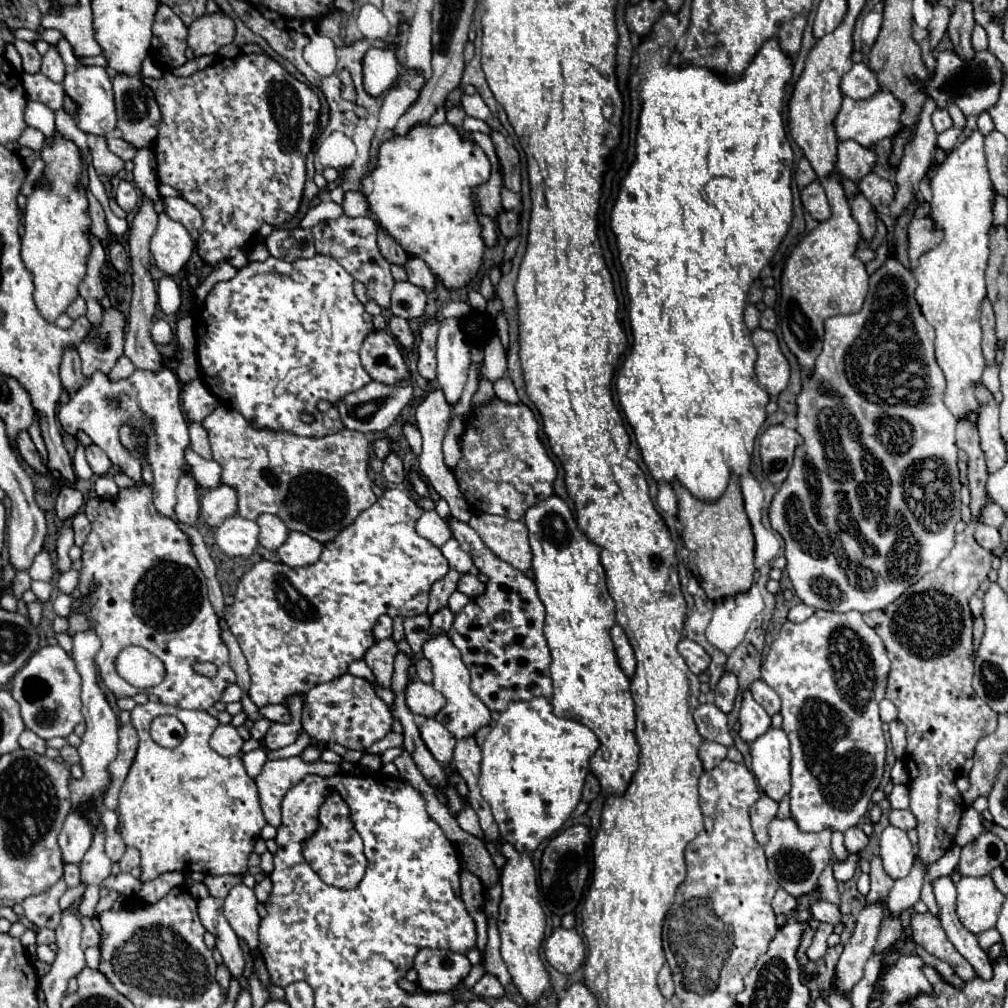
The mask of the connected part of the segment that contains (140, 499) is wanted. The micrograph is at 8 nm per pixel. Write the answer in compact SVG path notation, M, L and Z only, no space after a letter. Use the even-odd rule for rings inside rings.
M148 465L142 469L142 477L144 477L144 483L146 483L146 485L138 485L138 489L120 489L120 493L118 493L118 497L112 501L112 505L102 505L102 509L100 509L98 515L90 515L92 511L88 511L88 519L90 519L90 523L92 523L92 531L90 531L86 543L82 545L82 551L84 551L84 553L82 553L82 569L80 569L78 585L76 585L76 589L74 589L74 593L72 593L74 609L72 609L72 613L68 615L68 635L76 635L76 633L80 633L80 631L94 631L94 633L100 637L102 649L96 653L94 659L96 659L96 665L98 665L100 679L102 679L104 687L106 687L108 691L112 691L114 697L132 697L132 695L136 695L136 693L146 693L146 695L156 695L156 697L160 697L160 701L166 703L166 705L174 705L174 707L180 707L180 709L206 711L208 707L212 707L212 705L220 699L222 691L224 691L228 685L232 685L232 683L236 681L236 673L232 671L232 667L230 667L230 663L228 663L228 647L226 647L226 643L222 641L220 617L216 615L214 607L212 607L210 601L208 601L206 579L204 579L204 573L200 571L200 565L198 565L196 557L192 555L192 541L190 541L188 535L178 527L178 523L176 523L174 519L160 515L160 513L156 511L156 507L152 505L152 495L150 495L150 493L152 493L152 487L150 487L150 483L152 483L152 473L150 473ZM80 605L88 605L90 609L88 609L88 611L78 611ZM128 645L140 645L140 647L148 649L150 653L154 653L158 659L162 659L162 663L166 665L166 677L164 677L164 681L162 681L160 685L150 687L150 689L146 689L146 691L140 691L140 689L132 687L130 683L126 683L126 681L116 673L116 669L114 669L114 659L116 659L116 655L118 655L124 647L128 647ZM206 661L218 665L218 673L216 673L214 677L200 675L200 673L196 673L196 671L192 669L194 663L206 663Z

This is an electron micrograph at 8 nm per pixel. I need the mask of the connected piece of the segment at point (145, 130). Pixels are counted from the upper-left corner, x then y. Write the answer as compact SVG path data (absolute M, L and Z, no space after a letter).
M130 75L114 77L114 99L122 139L134 149L150 147L156 141L160 111L154 93L138 79Z

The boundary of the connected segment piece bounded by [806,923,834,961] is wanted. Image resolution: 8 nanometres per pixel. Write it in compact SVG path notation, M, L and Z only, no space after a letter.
M820 923L820 927L816 929L816 935L812 939L812 945L806 951L810 961L818 961L818 959L822 959L826 955L826 951L828 951L828 943L826 941L828 941L828 935L832 933L832 929L834 927L828 925L828 923Z

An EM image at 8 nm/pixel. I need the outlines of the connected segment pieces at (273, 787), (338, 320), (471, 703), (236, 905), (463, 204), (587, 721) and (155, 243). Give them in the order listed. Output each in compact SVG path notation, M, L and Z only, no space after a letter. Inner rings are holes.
M300 757L290 759L278 759L278 761L266 761L262 767L262 773L254 779L258 785L262 811L266 821L272 827L280 825L280 803L286 795L286 791L302 781L308 773L316 773L322 777L331 777L340 772L339 765L316 761L312 765L304 763Z
M326 255L296 261L268 257L264 263L248 263L230 281L216 283L200 311L204 323L196 331L196 355L206 387L224 407L240 411L254 427L290 431L302 437L324 437L344 429L336 403L346 393L358 391L370 381L358 351L372 331L372 317L364 311L356 295L352 295L352 283L350 273L334 257ZM318 401L330 401L332 409L326 413L318 411ZM302 411L312 413L316 421L310 425L302 423Z
M440 635L436 639L428 639L422 647L424 657L432 663L432 671L434 671L434 689L440 691L446 697L446 705L434 715L436 721L440 721L456 739L466 739L476 735L476 731L480 727L486 727L492 723L490 711L488 707L472 693L470 689L470 673L466 669L466 665L460 659L460 651L450 643L450 639L446 635Z
M244 883L234 885L224 901L224 917L228 919L230 927L236 931L238 937L242 937L250 949L250 957L252 957L252 965L254 965L254 973L256 977L264 983L264 987L268 987L270 993L270 1001L282 1001L284 999L284 989L276 987L270 981L266 963L262 959L262 951L260 951L260 941L258 941L258 923L260 917L256 913L256 895L252 889L248 889Z
M418 123L406 135L394 135L378 147L378 163L366 173L372 181L372 191L366 193L370 219L374 219L380 229L388 231L388 235L392 235L392 239L396 239L408 255L424 259L436 281L440 281L448 291L462 289L472 283L482 267L484 239L474 189L484 185L490 179L490 173L492 165L482 147L478 147L472 139L466 139L454 125Z
M552 495L546 501L540 501L538 505L530 507L526 511L524 523L530 533L530 547L532 547L532 571L534 571L534 583L538 587L540 601L546 607L546 625L544 625L544 637L548 641L550 653L552 653L552 683L554 683L554 695L550 699L554 707L556 717L574 719L588 729L594 731L594 735L600 741L600 747L590 759L590 771L600 781L604 795L624 795L624 791L630 785L630 779L638 767L638 745L634 737L634 701L630 695L630 679L624 675L624 671L618 667L616 651L610 641L610 629L616 623L614 619L614 599L610 597L606 589L606 573L600 563L600 547L594 545L576 525L574 515L570 513L568 505ZM588 571L596 571L600 581L596 585L588 583Z
M160 213L156 233L150 239L150 251L155 265L166 275L176 275L194 249L192 237L182 223L172 221L166 213Z

